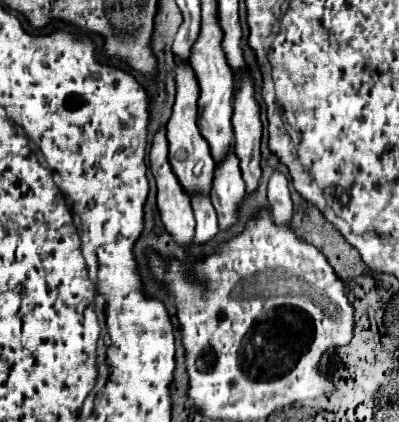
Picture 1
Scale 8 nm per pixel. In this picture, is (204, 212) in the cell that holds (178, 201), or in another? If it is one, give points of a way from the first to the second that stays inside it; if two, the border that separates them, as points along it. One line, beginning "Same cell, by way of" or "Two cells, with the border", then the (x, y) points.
Two cells, with the border (190, 197), (192, 211), (194, 212), (194, 217), (196, 220), (196, 232), (194, 235), (194, 240)

